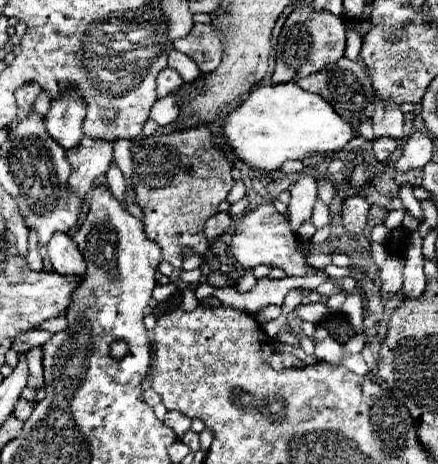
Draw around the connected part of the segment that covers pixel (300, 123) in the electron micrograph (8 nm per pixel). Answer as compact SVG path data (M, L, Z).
M296 82L260 86L250 92L246 102L224 120L222 132L236 156L262 172L278 170L286 160L304 160L310 152L338 152L356 136L352 124L336 114L320 94L300 88Z

